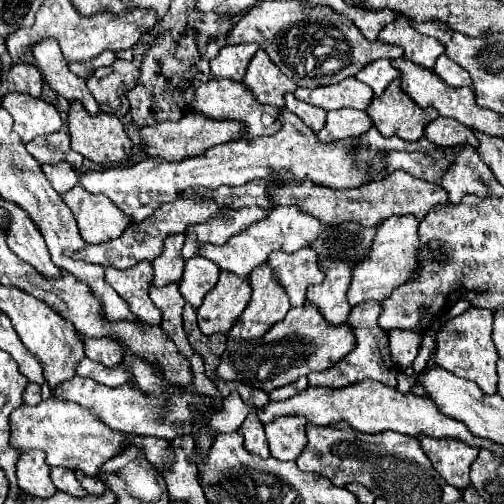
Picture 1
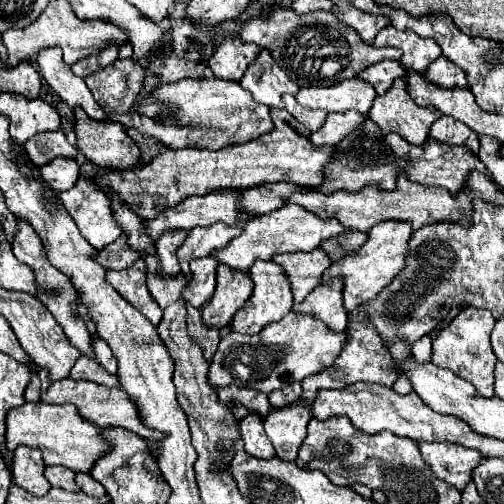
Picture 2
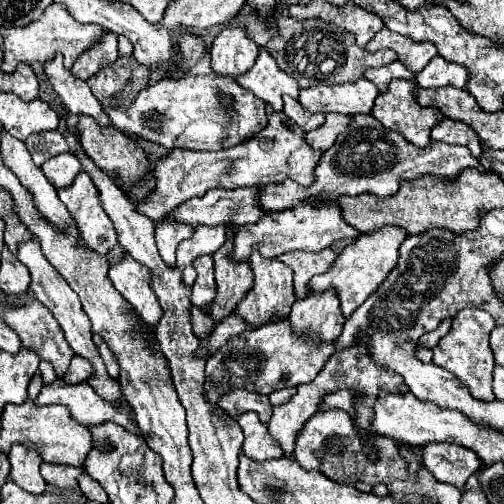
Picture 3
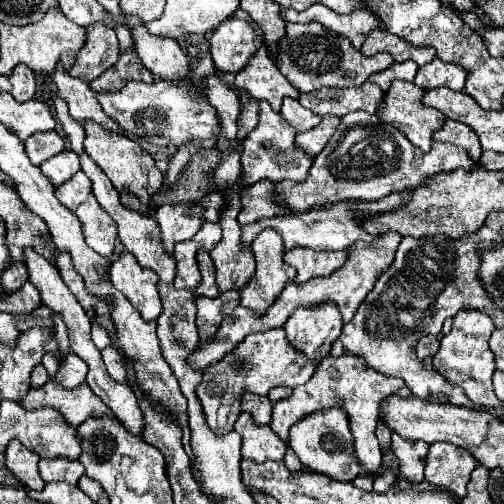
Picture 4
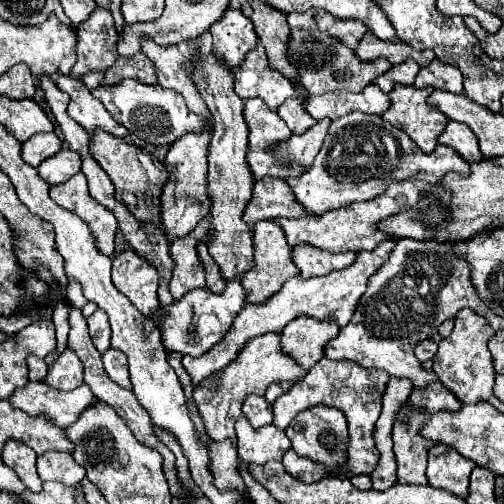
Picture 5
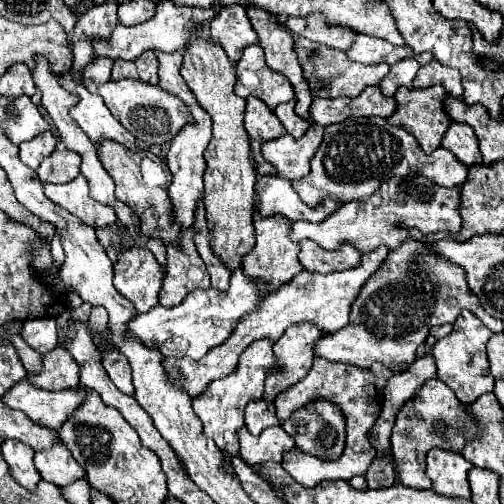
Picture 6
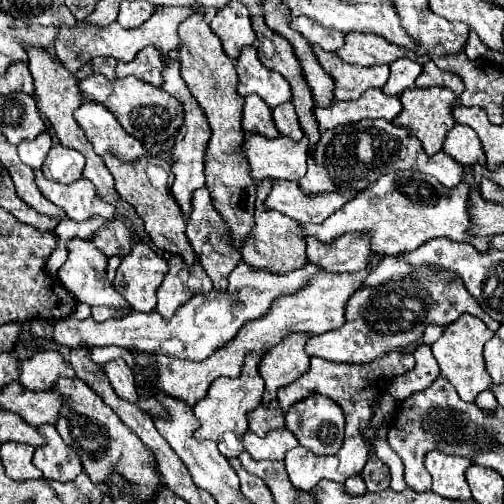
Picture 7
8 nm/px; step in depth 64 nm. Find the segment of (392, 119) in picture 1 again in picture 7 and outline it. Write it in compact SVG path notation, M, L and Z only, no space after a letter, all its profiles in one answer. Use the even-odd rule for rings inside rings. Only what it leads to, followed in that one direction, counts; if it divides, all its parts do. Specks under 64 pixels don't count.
M442 86L412 88L412 90L400 92L400 102L402 102L402 112L392 120L392 124L400 126L400 128L406 128L408 132L412 132L422 142L424 152L428 156L432 156L434 152L442 150L444 136L454 126L452 108L458 104L458 98L454 96L454 92L448 90L448 88L442 88Z

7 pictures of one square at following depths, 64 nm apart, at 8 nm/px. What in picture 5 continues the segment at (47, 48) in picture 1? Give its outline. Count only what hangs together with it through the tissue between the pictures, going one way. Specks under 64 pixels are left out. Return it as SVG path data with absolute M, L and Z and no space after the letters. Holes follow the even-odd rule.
M58 72L56 74L56 86L70 96L68 114L88 134L94 132L96 126L100 126L102 130L106 130L108 134L114 134L118 138L126 138L128 136L128 130L124 130L122 124L116 124L116 120L112 120L108 110L100 104L100 100L96 100L90 94L90 90L86 88L86 84L80 78L70 78L70 76Z

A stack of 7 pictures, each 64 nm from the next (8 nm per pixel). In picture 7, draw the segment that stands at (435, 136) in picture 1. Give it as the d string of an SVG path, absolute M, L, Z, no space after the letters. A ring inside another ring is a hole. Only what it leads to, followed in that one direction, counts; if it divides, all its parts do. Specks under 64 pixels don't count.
M456 124L444 140L444 152L448 152L456 162L462 166L474 166L474 164L486 164L486 156L482 152L482 144L476 136L476 132L468 126Z

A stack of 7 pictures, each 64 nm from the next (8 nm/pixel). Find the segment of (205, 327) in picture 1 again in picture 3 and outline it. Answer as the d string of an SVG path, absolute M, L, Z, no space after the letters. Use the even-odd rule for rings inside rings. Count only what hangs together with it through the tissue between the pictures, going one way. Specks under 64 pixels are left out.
M228 226L228 240L226 244L214 254L214 268L216 268L216 300L210 304L208 316L218 324L228 316L228 312L234 312L240 300L248 294L252 288L252 270L248 262L236 264L228 260L230 248L234 244L234 228Z

